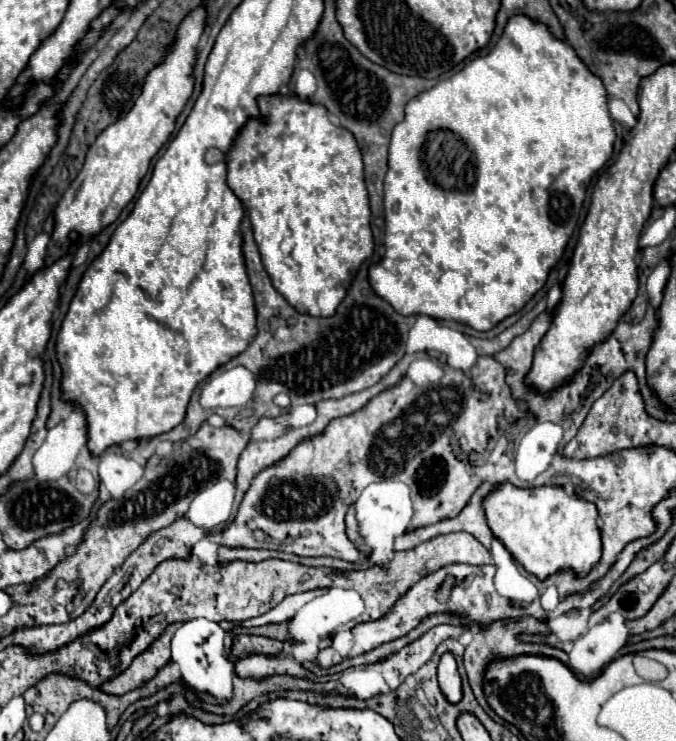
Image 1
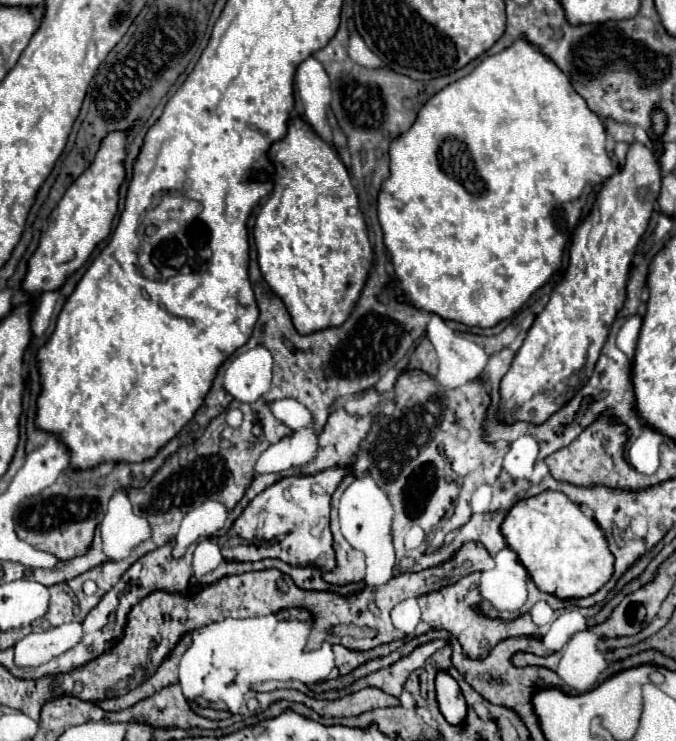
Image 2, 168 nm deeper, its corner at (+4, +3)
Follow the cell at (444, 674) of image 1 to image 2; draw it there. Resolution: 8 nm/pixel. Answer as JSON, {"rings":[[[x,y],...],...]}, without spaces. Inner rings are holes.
{"rings":[[[438,671],[436,693],[438,693],[440,711],[446,717],[446,721],[452,725],[460,725],[466,717],[466,701],[464,701],[464,695],[462,695],[456,679],[450,673]]]}

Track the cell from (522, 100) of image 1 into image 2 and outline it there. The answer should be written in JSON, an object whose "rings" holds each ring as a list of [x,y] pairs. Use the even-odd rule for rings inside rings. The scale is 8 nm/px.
{"rings":[[[526,37],[516,39],[508,49],[496,55],[488,55],[466,77],[446,85],[442,91],[430,97],[420,107],[414,125],[394,137],[390,145],[390,177],[382,183],[378,193],[378,219],[384,231],[384,245],[394,267],[394,283],[402,291],[398,301],[406,301],[418,309],[436,313],[442,319],[452,319],[470,327],[494,327],[496,323],[512,317],[560,267],[564,245],[578,225],[588,193],[596,183],[602,183],[612,173],[614,167],[606,151],[604,121],[574,91],[568,75],[562,73],[550,57],[546,57]]]}

